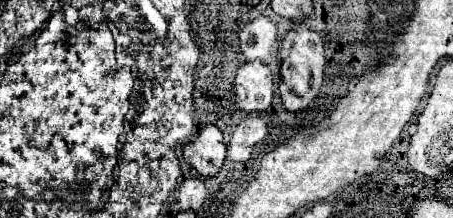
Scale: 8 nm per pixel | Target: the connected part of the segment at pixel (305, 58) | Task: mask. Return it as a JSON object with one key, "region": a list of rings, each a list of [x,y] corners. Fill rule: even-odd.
{"region":[[[299,23],[295,29],[287,31],[281,39],[279,55],[287,55],[281,61],[281,81],[279,81],[279,93],[285,109],[299,111],[313,103],[313,99],[319,95],[321,83],[323,83],[323,71],[325,71],[325,53],[323,53],[323,41],[317,31],[311,27]]]}

